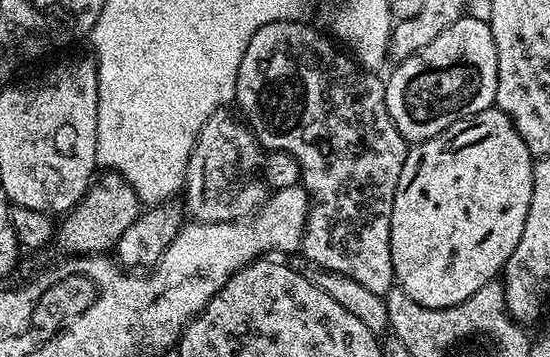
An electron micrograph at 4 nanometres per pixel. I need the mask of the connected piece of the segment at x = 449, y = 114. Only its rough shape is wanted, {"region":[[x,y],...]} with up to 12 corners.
{"region":[[458,19],[386,78],[409,144],[493,109],[487,22]]}

